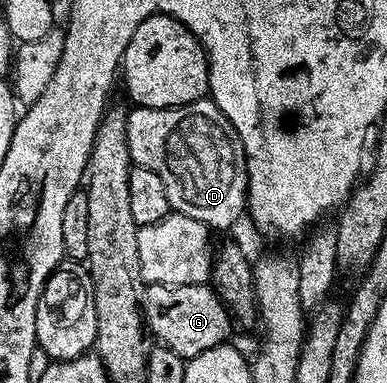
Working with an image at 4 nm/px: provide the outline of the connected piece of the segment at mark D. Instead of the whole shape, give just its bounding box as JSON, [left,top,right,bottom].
[126,97,248,229]

